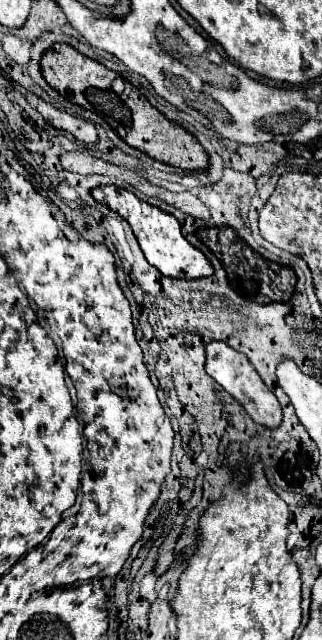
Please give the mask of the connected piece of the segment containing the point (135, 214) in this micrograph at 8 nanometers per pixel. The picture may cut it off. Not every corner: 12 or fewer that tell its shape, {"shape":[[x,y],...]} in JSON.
{"shape":[[115,185],[91,191],[167,277],[213,273],[179,221]]}

